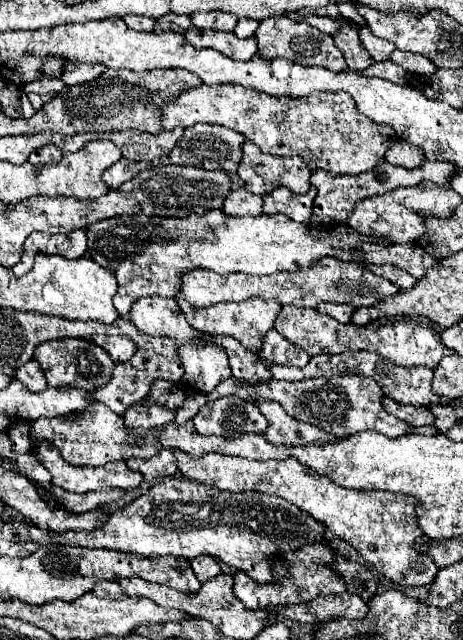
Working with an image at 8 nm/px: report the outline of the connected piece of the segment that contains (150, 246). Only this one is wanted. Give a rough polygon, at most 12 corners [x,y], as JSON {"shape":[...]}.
{"shape":[[126,215],[86,227],[113,304],[174,297],[198,267],[270,275],[366,267],[352,227],[286,215]]}

